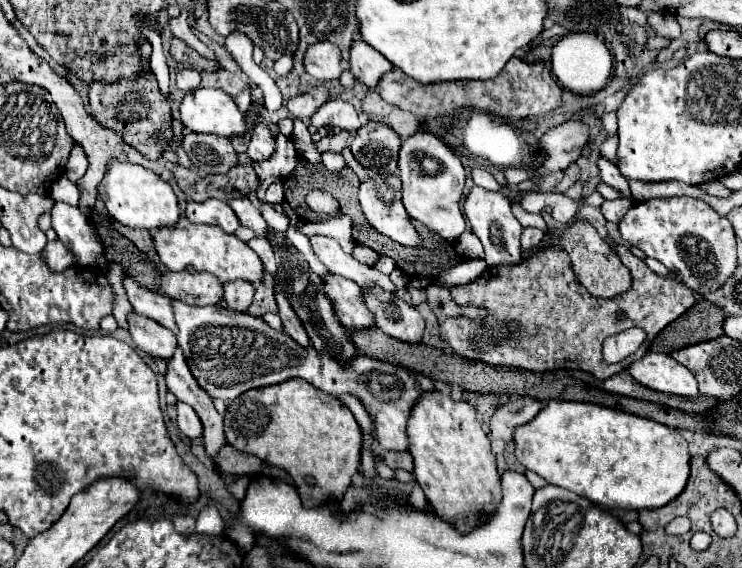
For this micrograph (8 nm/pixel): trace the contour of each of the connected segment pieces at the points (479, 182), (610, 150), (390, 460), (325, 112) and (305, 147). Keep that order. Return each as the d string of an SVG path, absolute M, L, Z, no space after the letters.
M474 168L474 170L472 170L472 180L474 180L476 186L482 186L482 188L486 188L486 190L500 190L500 188L502 188L488 170L478 170L478 168Z
M606 136L604 144L600 146L600 154L614 162L614 158L616 158L616 146L618 146L618 136Z
M386 450L382 452L382 458L384 462L390 466L390 468L404 468L406 472L412 472L412 458L408 452L396 452L396 450Z
M330 100L322 108L316 110L316 114L310 118L316 128L320 126L338 126L348 132L356 132L360 128L358 112L350 102L344 100Z
M300 119L294 120L291 141L294 142L298 154L304 156L308 162L312 162L312 164L320 162L320 152L318 152L316 145L313 143L308 127Z

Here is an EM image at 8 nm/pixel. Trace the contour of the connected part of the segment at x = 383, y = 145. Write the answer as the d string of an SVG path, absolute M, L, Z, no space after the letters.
M368 122L356 132L350 144L354 158L370 170L380 174L394 174L398 170L400 136L382 122Z

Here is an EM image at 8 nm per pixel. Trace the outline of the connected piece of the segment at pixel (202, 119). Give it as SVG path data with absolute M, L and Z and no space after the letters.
M196 88L190 90L180 102L180 120L190 132L202 134L218 134L218 136L234 136L244 132L244 114L236 108L234 100L216 88Z

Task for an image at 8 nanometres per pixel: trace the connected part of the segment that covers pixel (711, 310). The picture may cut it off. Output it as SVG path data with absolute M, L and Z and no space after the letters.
M698 300L686 314L676 318L670 326L666 326L658 338L654 338L654 352L670 354L678 348L686 348L704 340L712 340L722 336L722 322L726 314L722 308L708 300Z

